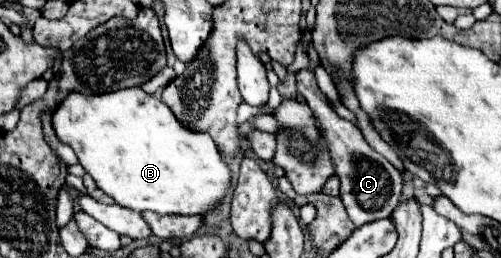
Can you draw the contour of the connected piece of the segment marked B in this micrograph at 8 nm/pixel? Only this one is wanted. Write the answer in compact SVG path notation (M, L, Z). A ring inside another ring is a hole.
M140 87L102 95L70 91L66 99L54 109L52 127L56 137L74 149L80 165L96 181L98 189L112 197L114 203L132 211L156 211L160 215L200 215L218 205L228 189L230 171L210 135L184 131L170 107Z

